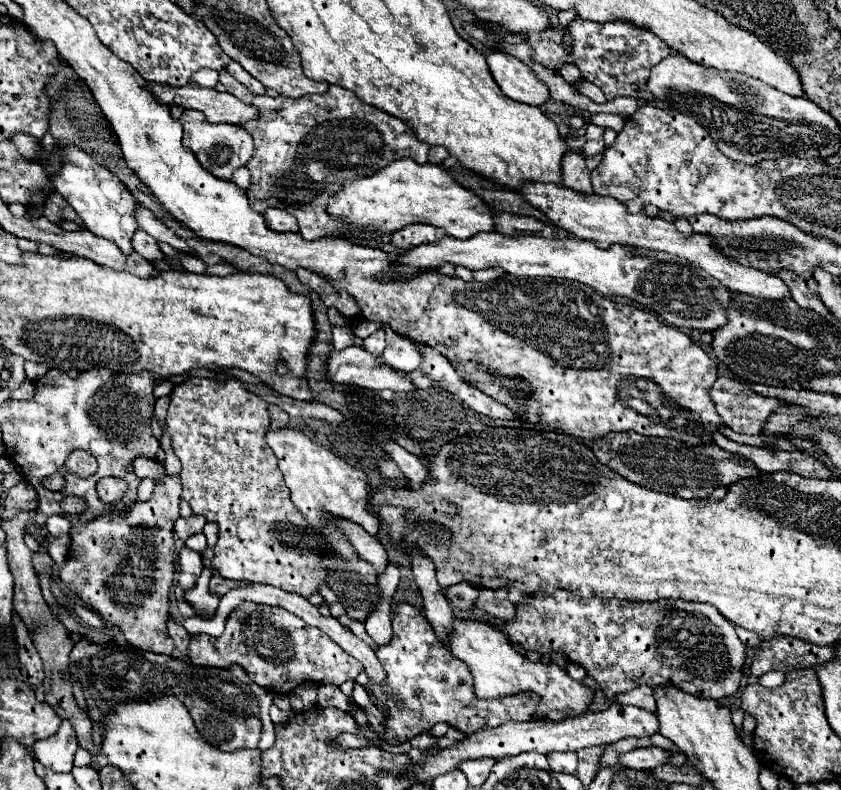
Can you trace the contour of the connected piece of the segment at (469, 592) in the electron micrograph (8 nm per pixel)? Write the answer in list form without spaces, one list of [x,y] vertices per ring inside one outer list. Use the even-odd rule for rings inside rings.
[[[459,582],[459,584],[455,584],[455,586],[449,586],[447,590],[445,590],[445,596],[457,606],[457,608],[461,608],[461,610],[465,610],[465,608],[469,608],[469,606],[473,606],[475,604],[475,600],[477,600],[477,586],[473,586],[473,584],[469,584],[469,582]]]

